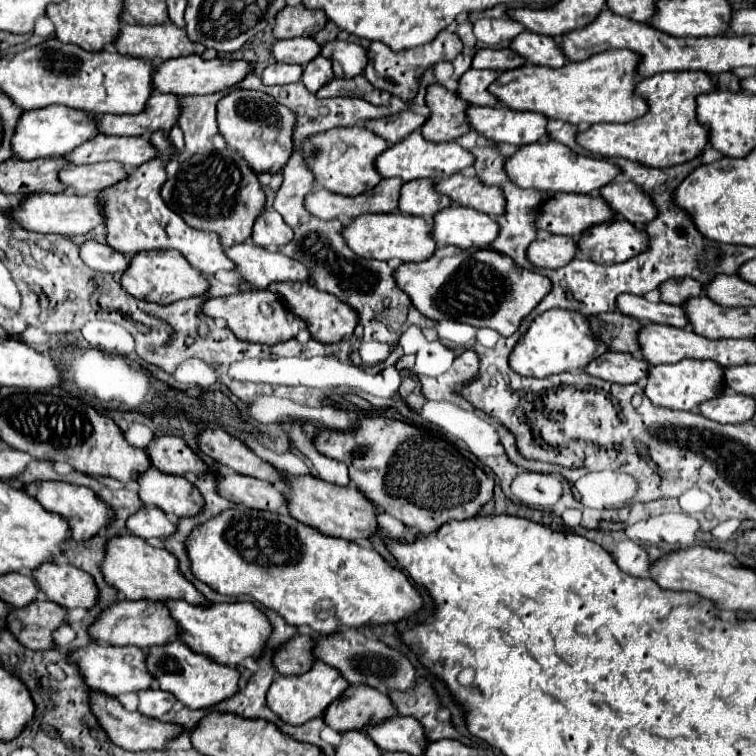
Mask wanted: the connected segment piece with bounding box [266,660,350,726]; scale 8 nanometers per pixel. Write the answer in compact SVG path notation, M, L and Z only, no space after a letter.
M316 660L316 664L312 666L310 672L300 674L300 676L278 676L266 696L268 706L288 724L294 726L302 726L318 716L322 716L326 712L326 708L338 700L338 696L342 696L342 692L346 692L346 688L350 686L350 682L334 668L324 664L322 660Z

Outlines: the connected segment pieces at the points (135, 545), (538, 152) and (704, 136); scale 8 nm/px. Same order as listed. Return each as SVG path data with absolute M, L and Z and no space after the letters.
M122 534L108 542L102 572L106 582L116 586L126 600L186 600L188 604L210 604L204 594L198 592L190 580L184 578L178 568L178 558L174 554L170 554L166 548L156 548L132 534Z
M548 140L548 142L536 142L526 144L518 148L510 158L504 162L504 170L508 178L520 186L520 188L534 188L540 192L556 194L556 192L574 192L574 194L590 194L608 182L612 182L620 172L618 166L598 160L584 154L574 154L568 146Z
M660 72L636 84L636 94L646 100L648 112L628 124L594 124L576 134L578 146L604 158L626 158L650 168L668 168L692 160L708 146L708 130L696 120L696 96L714 90L704 72Z

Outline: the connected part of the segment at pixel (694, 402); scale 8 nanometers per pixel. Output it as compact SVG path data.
M682 360L676 364L658 364L648 370L648 384L644 394L654 406L672 410L694 410L700 402L712 400L722 392L722 368L712 360Z

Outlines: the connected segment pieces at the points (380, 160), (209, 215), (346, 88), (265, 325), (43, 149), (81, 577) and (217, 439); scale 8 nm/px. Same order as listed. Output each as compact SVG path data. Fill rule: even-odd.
M416 130L416 132L408 134L404 140L386 148L382 154L378 154L376 170L382 178L398 176L404 182L406 180L416 180L416 178L436 180L436 178L446 178L450 174L456 174L458 170L462 170L466 166L472 166L472 162L474 162L474 156L468 150L464 150L460 144L456 144L456 142L428 142Z
M232 148L200 152L184 160L176 176L162 184L162 198L188 226L204 232L216 232L224 248L240 244L252 234L252 224L266 202L256 172L246 164L240 152Z
M362 74L354 76L354 78L332 78L328 84L324 84L316 96L318 98L330 98L330 96L354 96L354 98L362 98L368 100L372 104L382 104L380 98L380 90L374 88Z
M252 290L252 292L238 292L232 296L222 296L222 298L208 298L202 304L202 312L210 318L226 320L228 328L234 332L236 338L246 340L246 342L256 342L256 344L278 344L278 342L294 338L300 330L306 328L306 324L290 312L286 302L268 290L258 290L258 292ZM264 302L272 306L270 316L264 316L260 312L260 304L264 304Z
M52 104L38 110L26 110L16 122L14 136L12 136L12 152L20 160L34 160L44 156L64 156L66 152L74 150L78 144L86 142L90 136L96 134L94 118L82 110L66 108L62 104Z
M42 564L34 572L42 592L48 600L60 604L62 608L94 608L98 604L100 590L94 578L70 564Z
M222 428L204 430L198 438L198 444L206 456L222 466L232 468L238 474L266 480L270 484L282 484L284 480L284 474L280 470L276 470L270 462L258 458L242 440L230 436Z

